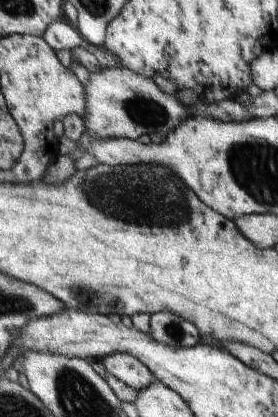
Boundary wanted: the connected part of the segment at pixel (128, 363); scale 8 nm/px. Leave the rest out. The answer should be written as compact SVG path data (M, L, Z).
M115 353L100 359L108 374L127 383L131 388L147 388L152 381L152 372L136 357L125 353Z

